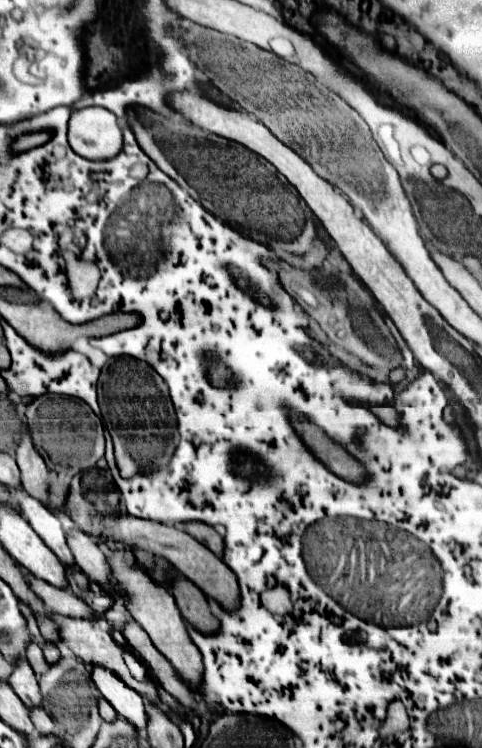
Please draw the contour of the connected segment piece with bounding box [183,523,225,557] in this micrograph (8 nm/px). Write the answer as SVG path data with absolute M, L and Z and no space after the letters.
M183 523L183 531L193 535L199 543L203 543L207 549L211 549L217 557L223 557L223 537L205 523Z

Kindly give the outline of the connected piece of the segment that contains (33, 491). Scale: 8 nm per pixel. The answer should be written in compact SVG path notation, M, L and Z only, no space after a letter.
M23 435L23 439L19 441L17 447L17 465L21 469L21 483L23 489L35 497L37 501L41 501L45 505L47 501L47 493L45 493L45 479L39 479L39 475L45 475L45 463L41 459L41 455L37 453L37 449L31 443L29 435Z

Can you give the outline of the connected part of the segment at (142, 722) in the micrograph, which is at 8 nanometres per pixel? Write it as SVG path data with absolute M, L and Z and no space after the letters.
M101 667L91 669L91 679L95 681L101 695L113 705L117 715L125 717L137 731L145 731L147 727L147 711L141 695L135 695L121 679L115 679L111 671L103 671Z

